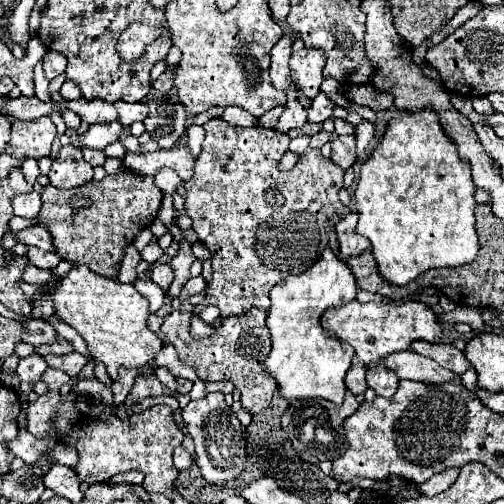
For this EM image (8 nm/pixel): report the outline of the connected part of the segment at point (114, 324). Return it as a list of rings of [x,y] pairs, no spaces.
[[[76,264],[64,278],[56,282],[52,292],[46,292],[46,286],[24,284],[22,280],[16,286],[20,286],[30,300],[38,300],[40,296],[46,296],[48,300],[52,298],[56,316],[60,316],[84,338],[88,354],[94,360],[104,362],[112,378],[118,376],[120,366],[140,368],[152,362],[156,352],[162,350],[162,338],[150,332],[146,326],[150,316],[148,300],[132,284],[120,284],[118,280],[94,274],[88,266]]]

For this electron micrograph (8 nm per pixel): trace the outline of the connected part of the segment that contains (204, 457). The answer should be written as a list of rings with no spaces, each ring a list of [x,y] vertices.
[[[210,392],[206,398],[190,400],[190,404],[182,410],[182,420],[196,444],[196,464],[206,482],[224,484],[244,470],[248,460],[244,430],[236,414],[226,406],[222,392]]]

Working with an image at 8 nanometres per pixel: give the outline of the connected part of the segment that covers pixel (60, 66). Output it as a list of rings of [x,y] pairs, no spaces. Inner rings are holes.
[[[48,50],[44,54],[44,74],[48,80],[54,80],[58,74],[62,74],[66,70],[66,58],[64,54],[56,52],[56,50]]]

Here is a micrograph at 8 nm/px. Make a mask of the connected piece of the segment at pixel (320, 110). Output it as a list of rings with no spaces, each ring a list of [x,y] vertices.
[[[320,92],[320,94],[312,100],[312,104],[310,104],[310,108],[307,110],[307,121],[322,124],[324,120],[328,120],[328,118],[332,116],[332,108],[334,108],[334,104],[326,98],[324,92]]]

